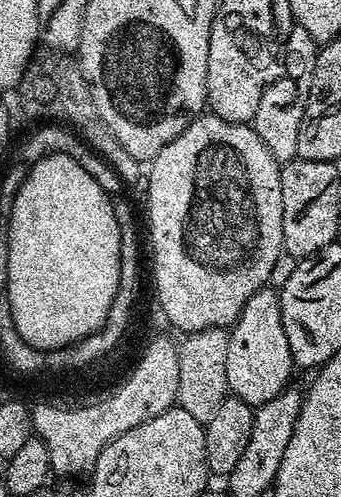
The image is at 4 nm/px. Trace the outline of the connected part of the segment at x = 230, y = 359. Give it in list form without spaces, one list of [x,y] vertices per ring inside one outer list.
[[[272,287],[260,288],[243,306],[236,324],[229,332],[227,346],[227,386],[232,395],[254,406],[271,402],[275,394],[290,387],[295,373],[291,346],[287,346],[287,330],[283,330],[281,298]]]

